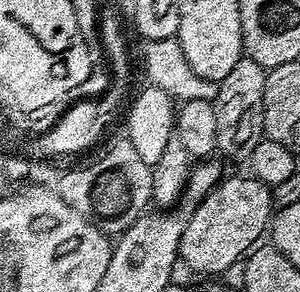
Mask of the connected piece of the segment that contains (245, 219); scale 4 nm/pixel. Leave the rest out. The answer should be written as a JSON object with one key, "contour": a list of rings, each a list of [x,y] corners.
{"contour":[[[247,174],[231,176],[228,180],[227,177],[220,179],[213,191],[190,212],[188,222],[183,227],[183,237],[179,243],[182,263],[187,263],[195,272],[223,274],[233,262],[244,259],[260,243],[259,235],[268,231],[272,219],[271,189],[267,185]]]}

